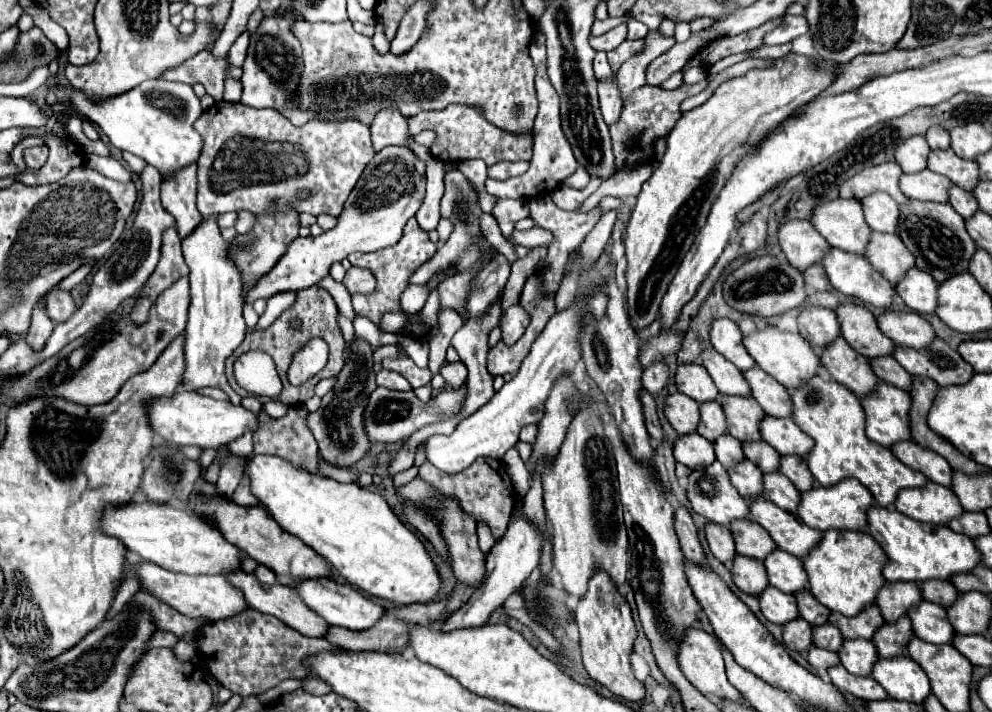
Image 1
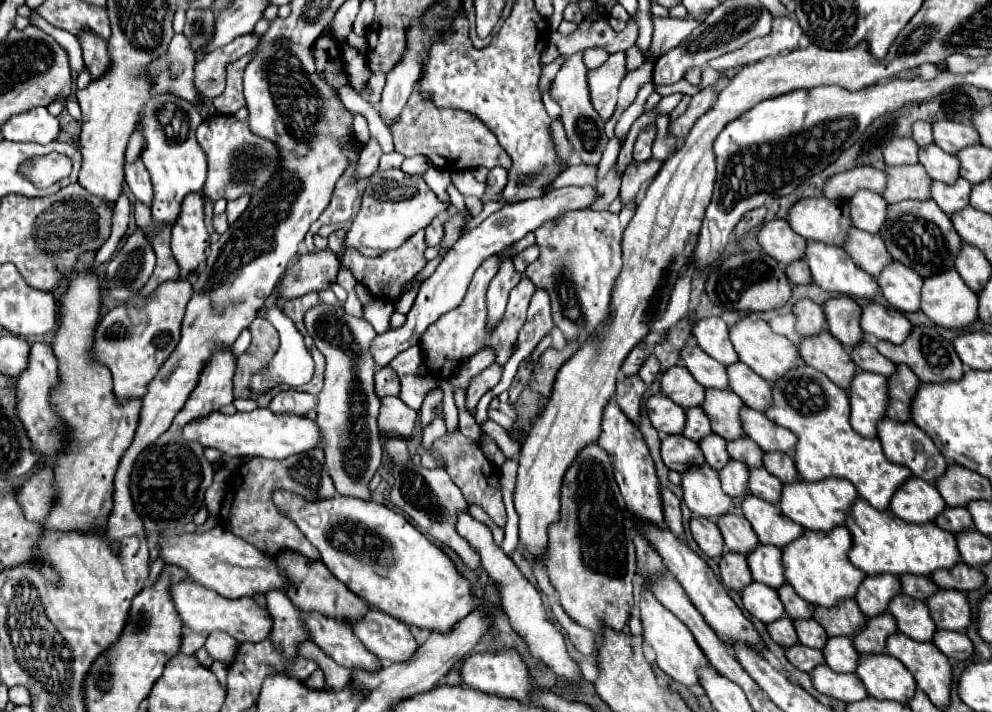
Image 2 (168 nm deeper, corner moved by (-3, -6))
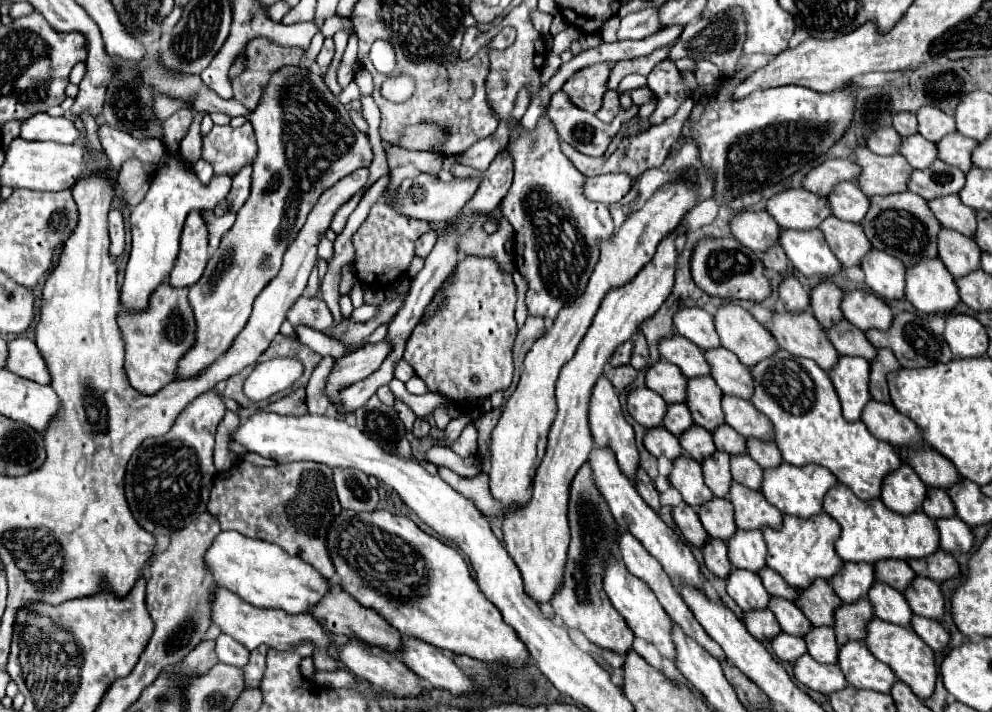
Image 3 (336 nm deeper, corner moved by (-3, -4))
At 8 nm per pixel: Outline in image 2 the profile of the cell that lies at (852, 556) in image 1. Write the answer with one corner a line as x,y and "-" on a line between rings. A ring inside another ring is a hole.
846,526
834,528
834,532
802,532
798,540
792,540
782,548
782,566
786,582
796,590
798,596
808,600
810,604
832,608
838,600
854,598
858,584
864,580
858,568
854,568
848,560
850,550
850,532

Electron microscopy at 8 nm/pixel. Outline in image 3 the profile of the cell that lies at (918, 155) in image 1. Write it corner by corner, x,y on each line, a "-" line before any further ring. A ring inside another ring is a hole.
882,128
870,134
868,138
868,148
880,156
892,156
900,152
902,138
894,128

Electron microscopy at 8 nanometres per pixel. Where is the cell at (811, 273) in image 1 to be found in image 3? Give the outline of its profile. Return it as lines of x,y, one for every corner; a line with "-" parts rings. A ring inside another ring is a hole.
776,244
768,252
764,252
762,254
762,262
764,262
766,268
772,268
772,270
776,270
780,274
788,272
788,266
790,266
790,260
786,258
786,254
784,254
784,250
782,250
780,244

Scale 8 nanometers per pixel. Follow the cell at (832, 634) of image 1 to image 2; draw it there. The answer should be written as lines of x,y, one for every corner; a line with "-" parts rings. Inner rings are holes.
792,620
792,624
796,628
798,642
802,642
802,644
806,644
810,648
820,650
820,646
824,646
824,642
828,640
828,634
814,620

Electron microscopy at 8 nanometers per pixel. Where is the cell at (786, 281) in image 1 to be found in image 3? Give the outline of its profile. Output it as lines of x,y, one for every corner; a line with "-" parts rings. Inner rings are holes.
720,238
720,240
700,240
692,254
692,278
700,290
710,296
718,296
724,300
752,300
762,302
772,294
772,284
764,276
764,264
760,254
754,250
746,250
734,238

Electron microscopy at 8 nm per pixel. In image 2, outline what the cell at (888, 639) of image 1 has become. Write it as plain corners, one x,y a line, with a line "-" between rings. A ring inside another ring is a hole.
882,612
882,616
866,618
866,624
854,632
852,644
860,654
880,654
884,652
888,634
896,632
896,620
890,612

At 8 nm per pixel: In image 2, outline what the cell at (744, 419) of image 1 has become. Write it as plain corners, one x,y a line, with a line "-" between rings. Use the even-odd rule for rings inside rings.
716,388
706,390
702,410
710,420
712,432
722,436
724,440
736,440
744,436
738,416
740,408
742,408
742,400
734,392
716,390

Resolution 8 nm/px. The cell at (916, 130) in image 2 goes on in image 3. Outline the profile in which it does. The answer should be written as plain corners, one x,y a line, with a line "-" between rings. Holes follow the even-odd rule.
902,112
894,116
894,128
902,134
902,136
912,136
918,132
918,120
914,114
910,112

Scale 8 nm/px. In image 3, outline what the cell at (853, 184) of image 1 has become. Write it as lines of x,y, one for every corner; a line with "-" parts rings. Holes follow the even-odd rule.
826,160
822,166
810,170
802,182
802,186
814,194
828,196
840,182
856,182
862,174
862,168
852,160

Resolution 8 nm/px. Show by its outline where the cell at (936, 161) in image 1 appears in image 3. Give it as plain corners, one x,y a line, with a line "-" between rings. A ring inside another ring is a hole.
912,134
910,138
902,138
900,154
910,162
916,170
926,170
938,160
938,148
934,142
928,142
920,134

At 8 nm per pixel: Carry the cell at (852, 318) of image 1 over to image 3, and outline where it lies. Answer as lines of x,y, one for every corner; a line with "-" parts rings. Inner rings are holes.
834,282
818,284
812,290
810,298
812,298
812,312
824,330
830,330
834,324
844,320
844,314
840,308
844,292

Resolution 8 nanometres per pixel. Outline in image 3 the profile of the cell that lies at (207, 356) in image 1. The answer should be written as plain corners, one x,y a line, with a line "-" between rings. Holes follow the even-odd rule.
216,388
206,390
178,414
168,434
156,438
156,442
146,438
134,450
124,478
126,500
136,522
152,536
172,536
194,522
198,514
206,512
206,502
216,476
212,464
214,434
224,412
224,396

